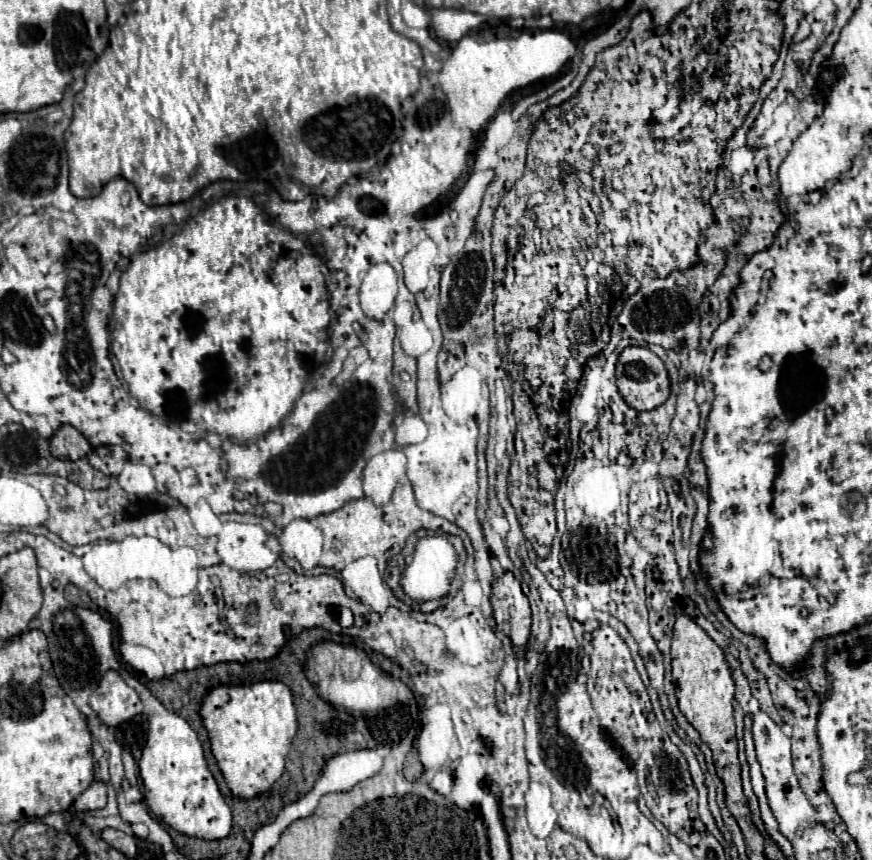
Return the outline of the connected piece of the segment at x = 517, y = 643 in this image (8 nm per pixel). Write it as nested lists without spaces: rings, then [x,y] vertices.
[[[504,572],[504,576],[492,584],[492,610],[496,628],[512,640],[516,656],[520,658],[530,638],[530,604],[520,582],[510,572]]]

